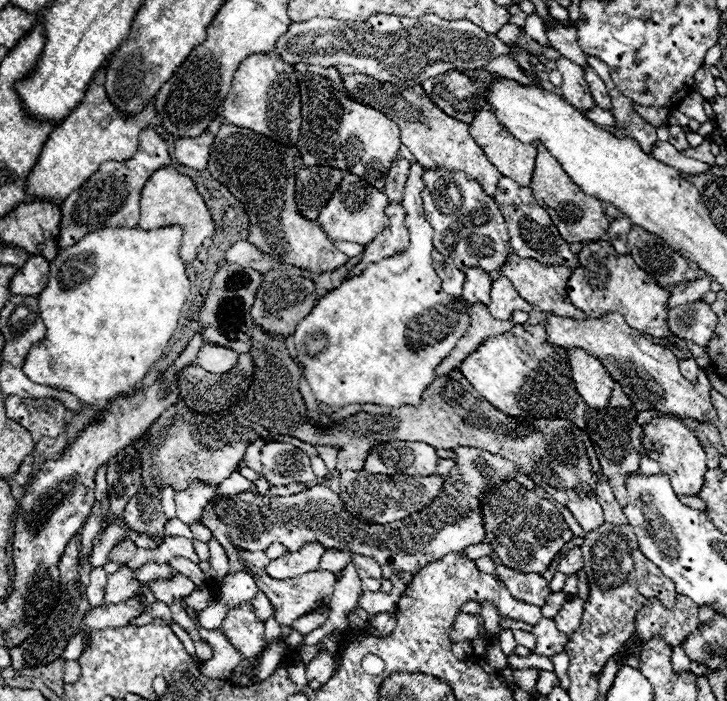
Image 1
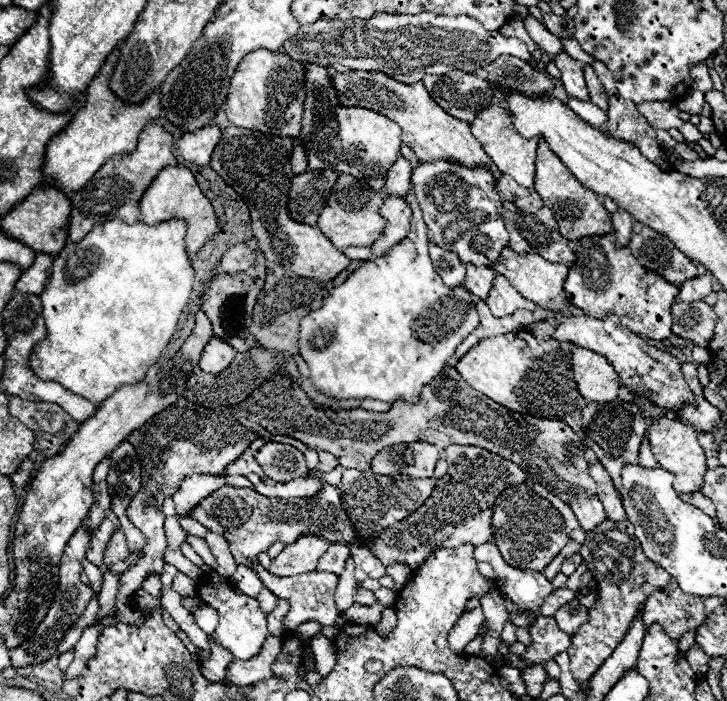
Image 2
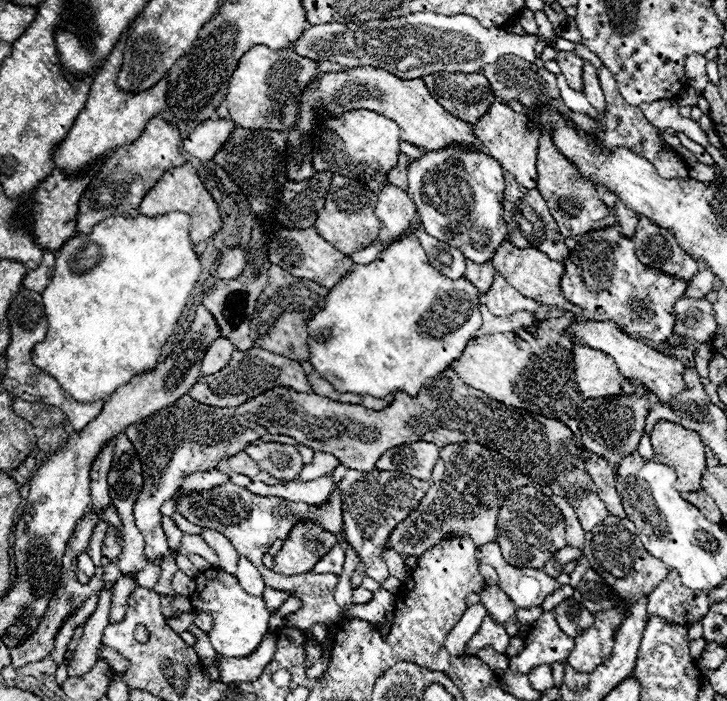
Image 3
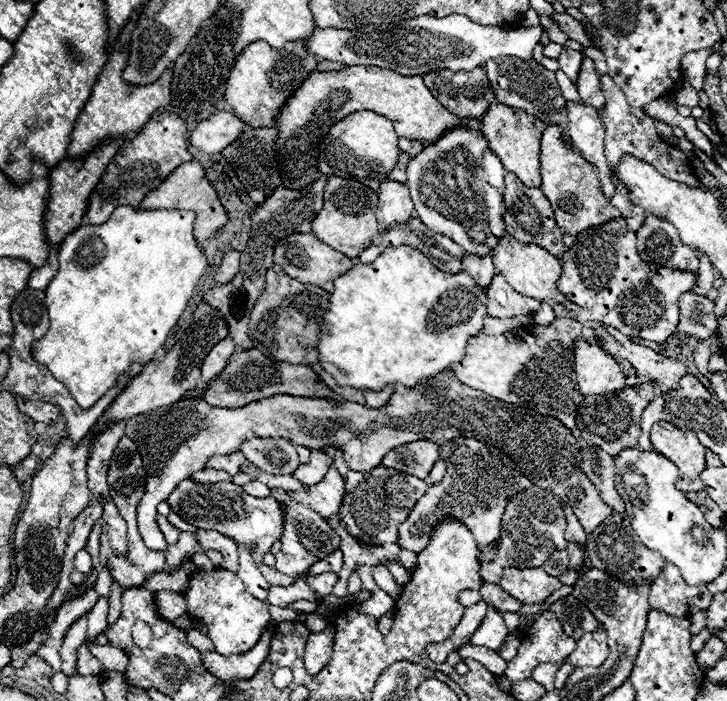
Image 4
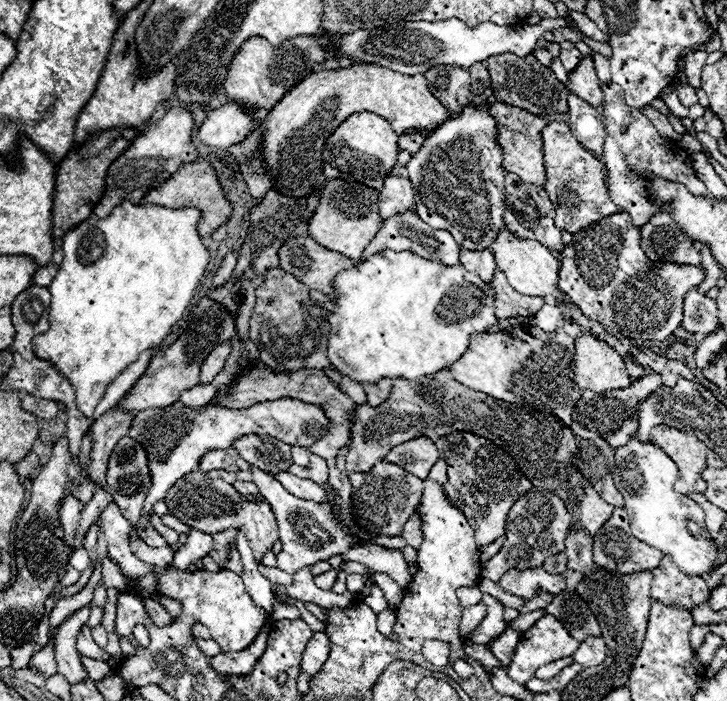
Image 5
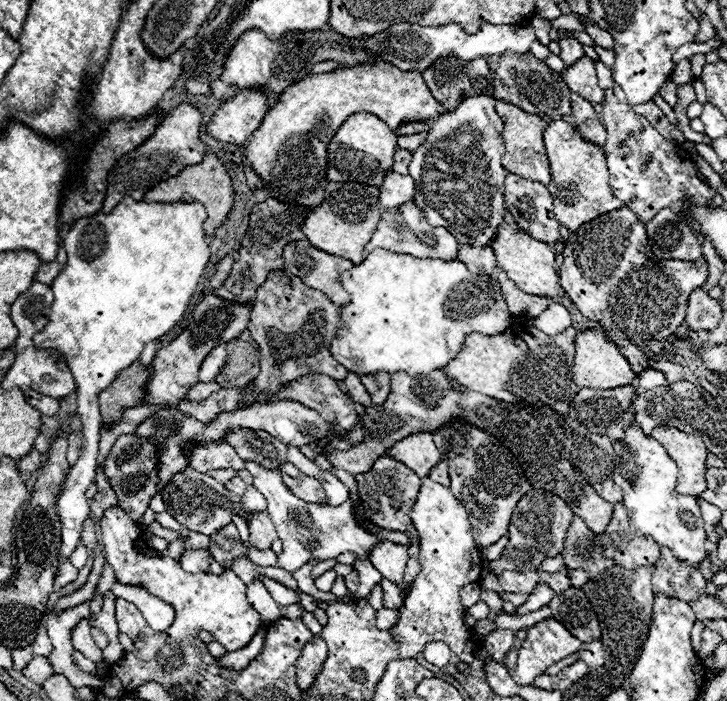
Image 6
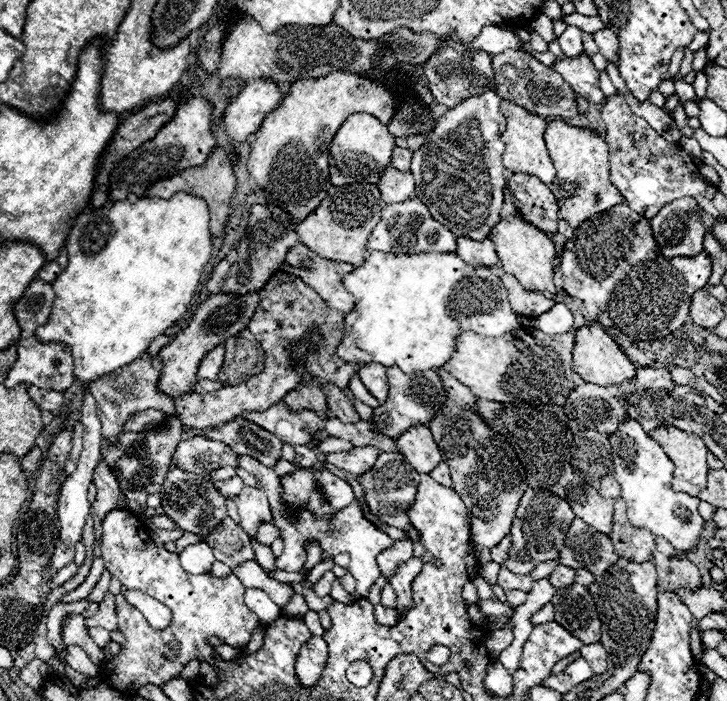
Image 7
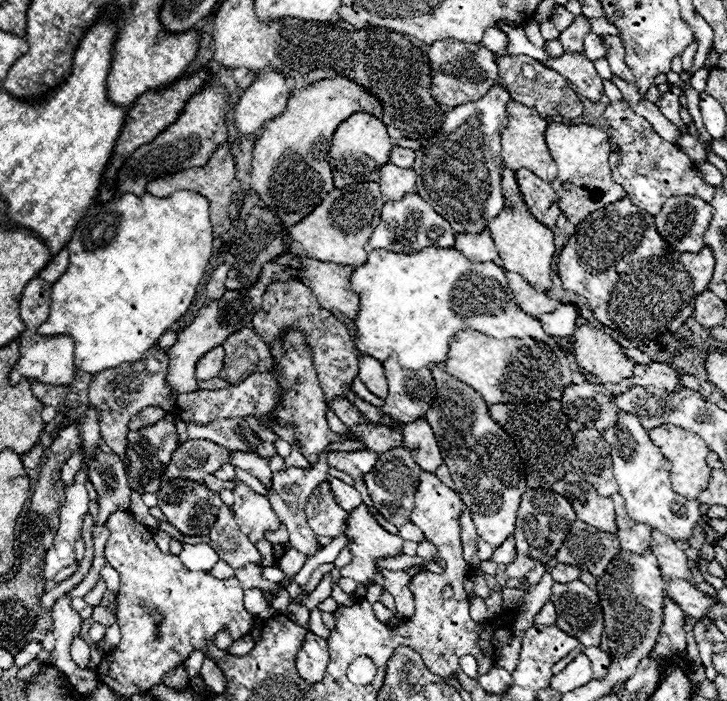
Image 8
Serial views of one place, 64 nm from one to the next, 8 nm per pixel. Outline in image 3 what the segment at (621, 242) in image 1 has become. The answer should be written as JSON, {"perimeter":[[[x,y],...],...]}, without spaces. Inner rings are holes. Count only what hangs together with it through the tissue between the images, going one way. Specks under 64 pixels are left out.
{"perimeter":[[[616,200],[614,210],[616,210],[616,214],[618,214],[618,224],[622,226],[622,234],[634,236],[636,226],[638,226],[638,216],[636,216],[622,200]]]}

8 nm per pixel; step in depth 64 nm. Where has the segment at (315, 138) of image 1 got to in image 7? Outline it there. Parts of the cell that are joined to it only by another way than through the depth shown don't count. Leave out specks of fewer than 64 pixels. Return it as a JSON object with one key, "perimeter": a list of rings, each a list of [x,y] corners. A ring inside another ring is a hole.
{"perimeter":[[[356,112],[334,134],[332,146],[330,146],[330,180],[334,186],[344,186],[344,184],[378,184],[382,172],[390,166],[394,150],[394,136],[388,132],[386,124],[382,124],[378,118]]]}

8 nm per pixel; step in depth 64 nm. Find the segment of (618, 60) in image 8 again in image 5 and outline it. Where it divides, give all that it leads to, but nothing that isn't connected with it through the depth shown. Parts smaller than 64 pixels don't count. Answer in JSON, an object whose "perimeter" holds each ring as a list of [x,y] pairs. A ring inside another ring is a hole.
{"perimeter":[[[570,11],[569,16],[575,21],[579,29],[589,38],[598,42],[608,42],[608,36],[596,26],[584,13]]]}

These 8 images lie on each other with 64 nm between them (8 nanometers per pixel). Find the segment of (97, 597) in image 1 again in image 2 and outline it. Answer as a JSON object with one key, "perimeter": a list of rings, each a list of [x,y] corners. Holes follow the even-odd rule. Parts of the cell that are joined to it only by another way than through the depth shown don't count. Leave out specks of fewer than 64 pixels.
{"perimeter":[[[82,558],[82,570],[88,574],[88,578],[90,578],[90,586],[94,586],[94,594],[98,596],[98,592],[100,592],[100,584],[102,584],[102,572],[100,572],[100,568],[94,566],[94,564],[90,564],[86,558]]]}

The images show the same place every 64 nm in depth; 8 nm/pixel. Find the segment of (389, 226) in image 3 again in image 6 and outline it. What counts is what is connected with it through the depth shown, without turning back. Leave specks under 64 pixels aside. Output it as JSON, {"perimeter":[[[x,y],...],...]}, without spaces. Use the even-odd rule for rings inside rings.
{"perimeter":[[[388,172],[380,186],[380,202],[384,208],[394,208],[414,200],[414,180],[410,174]]]}

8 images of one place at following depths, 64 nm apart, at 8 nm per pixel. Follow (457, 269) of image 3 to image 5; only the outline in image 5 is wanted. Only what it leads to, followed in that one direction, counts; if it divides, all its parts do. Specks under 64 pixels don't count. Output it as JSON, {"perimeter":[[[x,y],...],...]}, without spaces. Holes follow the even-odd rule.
{"perimeter":[[[406,210],[406,212],[402,212],[402,214],[396,214],[396,216],[388,218],[388,220],[384,220],[382,226],[380,226],[380,230],[378,230],[378,234],[376,234],[374,240],[366,246],[366,250],[364,250],[362,256],[364,256],[364,260],[366,260],[368,256],[372,256],[372,254],[376,254],[378,250],[384,250],[384,248],[390,248],[390,250],[396,250],[396,252],[408,250],[408,252],[414,252],[414,254],[426,258],[426,260],[436,260],[436,262],[442,262],[442,264],[446,264],[446,266],[456,266],[456,264],[460,264],[460,260],[458,260],[458,256],[460,256],[460,246],[458,246],[456,240],[450,236],[450,232],[430,228],[426,222],[420,220],[420,216],[416,214],[416,210]]]}

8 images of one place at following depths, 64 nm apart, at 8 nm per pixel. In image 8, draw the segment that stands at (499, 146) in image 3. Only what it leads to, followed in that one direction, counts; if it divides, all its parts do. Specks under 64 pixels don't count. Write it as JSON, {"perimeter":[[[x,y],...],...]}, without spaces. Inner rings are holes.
{"perimeter":[[[508,102],[508,126],[502,132],[504,166],[508,166],[512,170],[526,166],[526,168],[534,170],[534,174],[538,174],[538,178],[542,178],[544,182],[552,182],[556,178],[556,164],[554,164],[552,156],[548,154],[548,146],[544,140],[546,126],[548,126],[548,122],[534,108],[528,108],[520,102]]]}

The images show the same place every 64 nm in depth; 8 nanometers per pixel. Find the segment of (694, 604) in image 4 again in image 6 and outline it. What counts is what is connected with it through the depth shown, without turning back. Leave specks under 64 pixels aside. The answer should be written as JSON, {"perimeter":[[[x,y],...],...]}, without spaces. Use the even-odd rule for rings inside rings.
{"perimeter":[[[660,546],[660,560],[654,566],[654,592],[674,594],[684,602],[692,602],[706,592],[706,580],[698,568],[678,560],[670,548]]]}

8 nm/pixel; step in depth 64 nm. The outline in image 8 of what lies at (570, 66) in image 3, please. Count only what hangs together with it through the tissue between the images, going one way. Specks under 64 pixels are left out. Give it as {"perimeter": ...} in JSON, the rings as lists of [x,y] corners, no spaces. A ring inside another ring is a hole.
{"perimeter":[[[576,16],[574,22],[560,34],[560,42],[566,52],[584,52],[584,38],[590,32],[590,20],[586,16]]]}

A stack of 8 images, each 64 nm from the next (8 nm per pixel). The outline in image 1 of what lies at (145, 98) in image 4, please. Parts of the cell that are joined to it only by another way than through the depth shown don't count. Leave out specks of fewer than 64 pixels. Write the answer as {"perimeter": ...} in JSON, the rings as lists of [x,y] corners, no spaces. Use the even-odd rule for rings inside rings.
{"perimeter":[[[102,66],[92,78],[86,96],[82,102],[70,112],[70,116],[54,130],[54,134],[42,146],[42,154],[38,166],[34,166],[34,174],[30,174],[28,182],[28,200],[64,200],[74,190],[78,190],[106,160],[126,160],[136,152],[138,136],[142,130],[152,126],[156,116],[154,102],[150,102],[136,116],[124,116],[110,102],[106,90],[106,66]]]}

